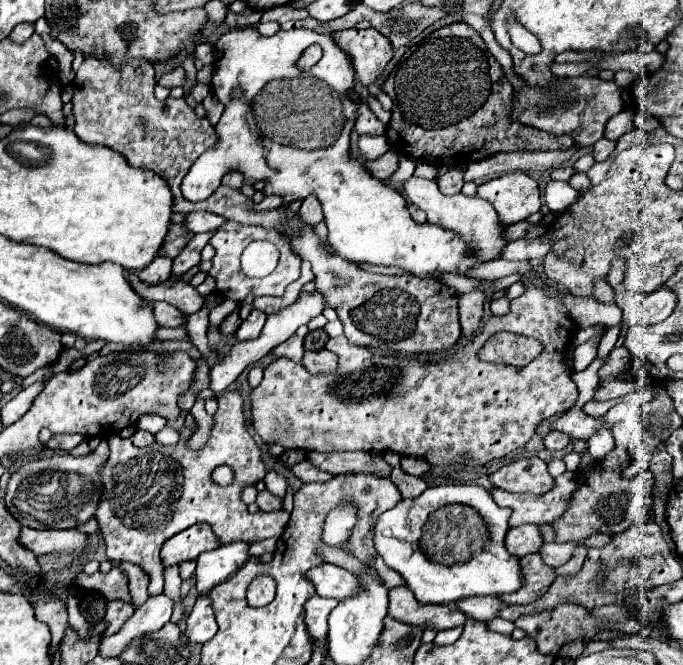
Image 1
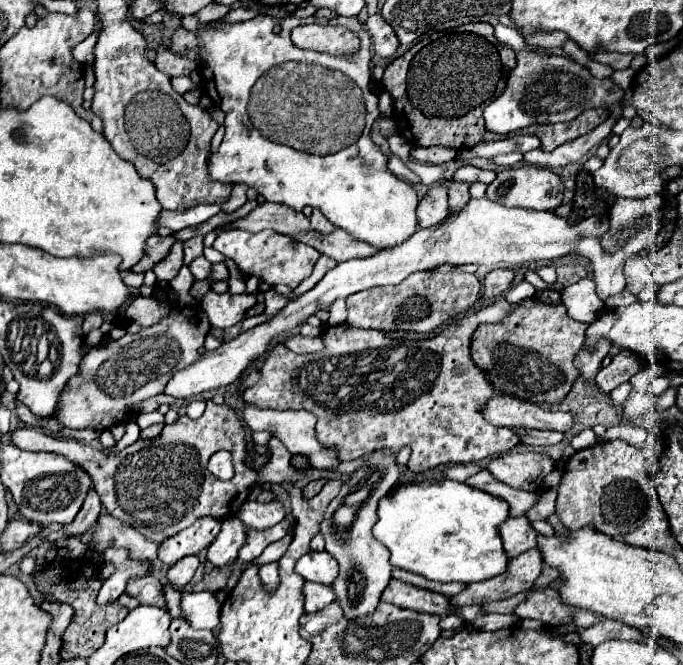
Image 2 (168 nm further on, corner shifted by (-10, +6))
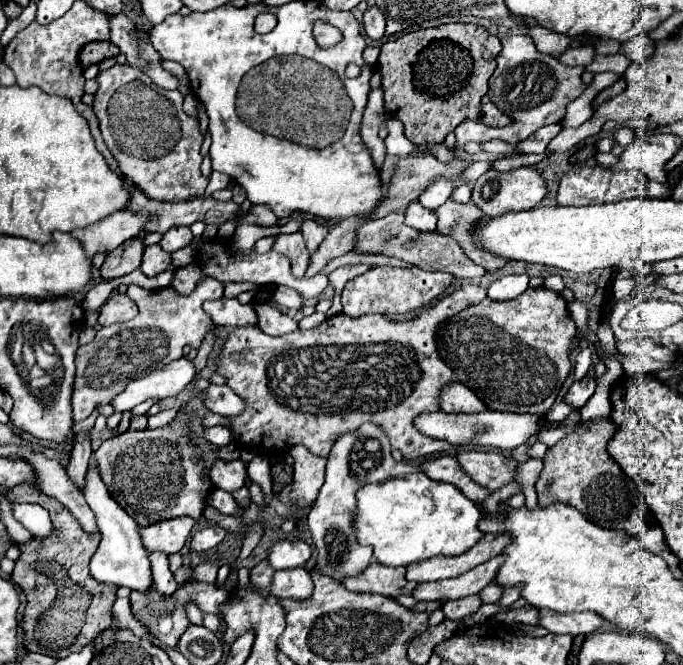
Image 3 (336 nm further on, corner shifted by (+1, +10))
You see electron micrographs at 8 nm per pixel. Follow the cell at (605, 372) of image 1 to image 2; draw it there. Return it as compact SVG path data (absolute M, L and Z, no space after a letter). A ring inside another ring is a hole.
M620 350L608 366L600 368L596 382L604 394L610 394L620 382L628 382L640 368L642 366L640 366L636 354L632 354L630 350Z

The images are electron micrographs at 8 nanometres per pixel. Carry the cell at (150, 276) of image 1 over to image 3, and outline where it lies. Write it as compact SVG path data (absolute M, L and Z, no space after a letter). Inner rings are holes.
M159 244L145 246L143 262L141 262L141 270L145 276L157 276L167 266L171 266L171 254L167 254Z

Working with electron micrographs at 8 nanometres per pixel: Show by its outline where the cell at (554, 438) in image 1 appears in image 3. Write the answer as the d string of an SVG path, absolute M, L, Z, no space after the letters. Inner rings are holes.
M437 410L429 414L419 414L413 420L413 426L417 426L421 434L429 438L447 440L451 446L485 446L497 450L509 450L525 444L531 436L535 436L541 424L543 418L535 414L505 414L493 410L483 410L481 414L447 414L443 410Z

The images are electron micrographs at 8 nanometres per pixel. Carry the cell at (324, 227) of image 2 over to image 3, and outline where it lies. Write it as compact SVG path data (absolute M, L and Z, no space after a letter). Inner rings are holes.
M305 220L303 228L301 228L301 234L305 238L305 244L307 244L307 250L309 254L315 254L317 252L317 246L325 240L325 234L329 232L327 226L321 226L317 224L315 220Z

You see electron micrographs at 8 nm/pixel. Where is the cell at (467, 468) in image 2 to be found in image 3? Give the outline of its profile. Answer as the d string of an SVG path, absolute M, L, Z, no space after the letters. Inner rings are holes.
M365 422L355 432L349 432L349 434L343 434L341 438L337 438L337 442L333 444L333 450L329 452L327 458L329 458L329 462L327 462L325 484L319 492L317 502L313 504L313 510L307 514L307 520L309 520L309 530L313 536L313 542L317 546L317 570L321 574L333 576L339 582L345 576L359 574L373 560L373 548L359 546L359 542L355 540L355 532L353 532L353 510L357 504L355 492L367 482L389 480L395 476L415 473L417 468L409 462L395 462L393 460L389 438L387 438L385 430L381 430L381 426L377 426L373 422ZM367 438L379 440L379 444L381 444L381 450L377 452L375 466L371 470L363 470L355 460L355 444L365 442Z

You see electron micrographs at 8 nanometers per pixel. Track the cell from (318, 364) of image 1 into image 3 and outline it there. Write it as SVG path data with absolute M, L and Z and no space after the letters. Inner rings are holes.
M253 304L253 310L259 316L259 328L271 336L283 336L297 330L297 322L287 314L279 312L275 306L269 304Z

